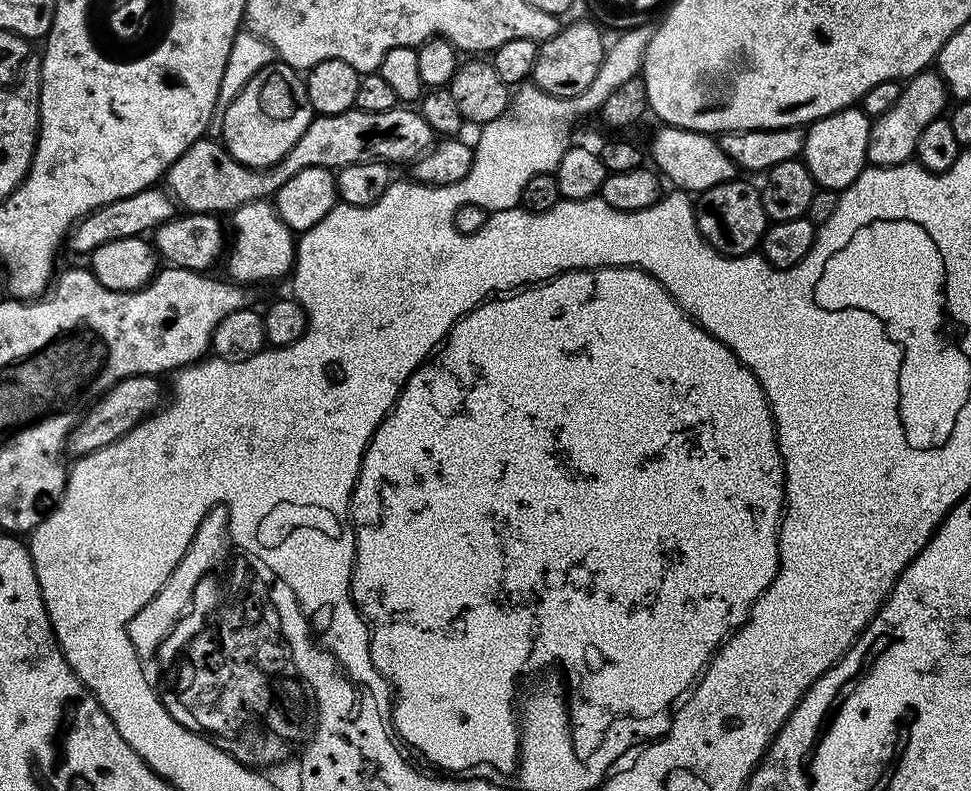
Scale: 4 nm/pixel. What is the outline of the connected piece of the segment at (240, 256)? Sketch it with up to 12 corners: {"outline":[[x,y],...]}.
{"outline":[[275,203],[231,213],[227,275],[253,286],[293,271],[296,240]]}

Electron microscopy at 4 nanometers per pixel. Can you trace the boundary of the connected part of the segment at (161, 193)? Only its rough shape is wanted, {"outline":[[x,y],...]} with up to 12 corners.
{"outline":[[163,187],[138,190],[76,221],[67,251],[147,237],[178,205]]}

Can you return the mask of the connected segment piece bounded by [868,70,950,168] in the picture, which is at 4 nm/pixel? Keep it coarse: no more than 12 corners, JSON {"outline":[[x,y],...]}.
{"outline":[[939,71],[901,87],[875,117],[868,164],[909,163],[918,137],[945,115],[950,93]]}

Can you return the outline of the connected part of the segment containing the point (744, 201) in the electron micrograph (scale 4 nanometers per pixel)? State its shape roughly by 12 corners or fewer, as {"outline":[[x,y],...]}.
{"outline":[[744,178],[699,193],[696,225],[723,256],[755,253],[770,223]]}

